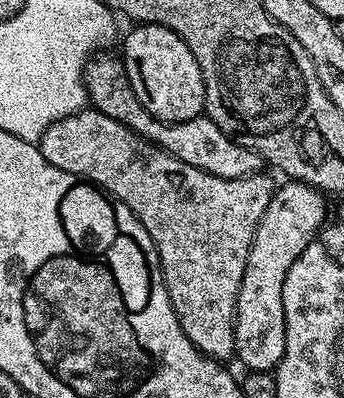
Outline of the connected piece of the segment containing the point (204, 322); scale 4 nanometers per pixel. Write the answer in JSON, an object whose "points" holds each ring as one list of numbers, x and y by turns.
{"points":[[91,106,51,124,42,134,38,147,46,162,58,166,58,170,74,174,81,181,96,185,113,200,121,200,135,214,142,222,144,235,152,239,158,250,168,302,186,338,190,338,204,356,227,361,227,356,231,357,236,350,236,303,242,274,246,270,246,258,250,258,250,246,254,242,258,222,262,222,262,214,266,214,266,206,270,206,270,198,278,187,277,181,264,176,263,171,242,178,218,178,214,174,206,174,206,170,198,170,174,158,149,140,143,140,122,122]]}

